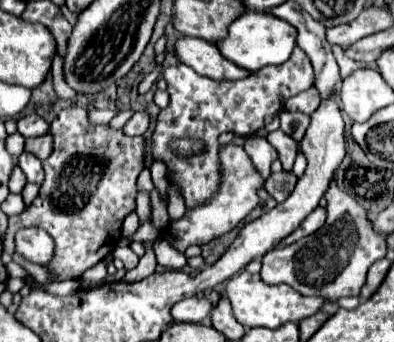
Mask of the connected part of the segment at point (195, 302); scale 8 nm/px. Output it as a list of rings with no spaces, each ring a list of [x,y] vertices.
[[[194,296],[176,302],[176,306],[172,306],[172,318],[174,322],[200,322],[210,314],[210,310],[212,310],[212,302],[208,298]]]

